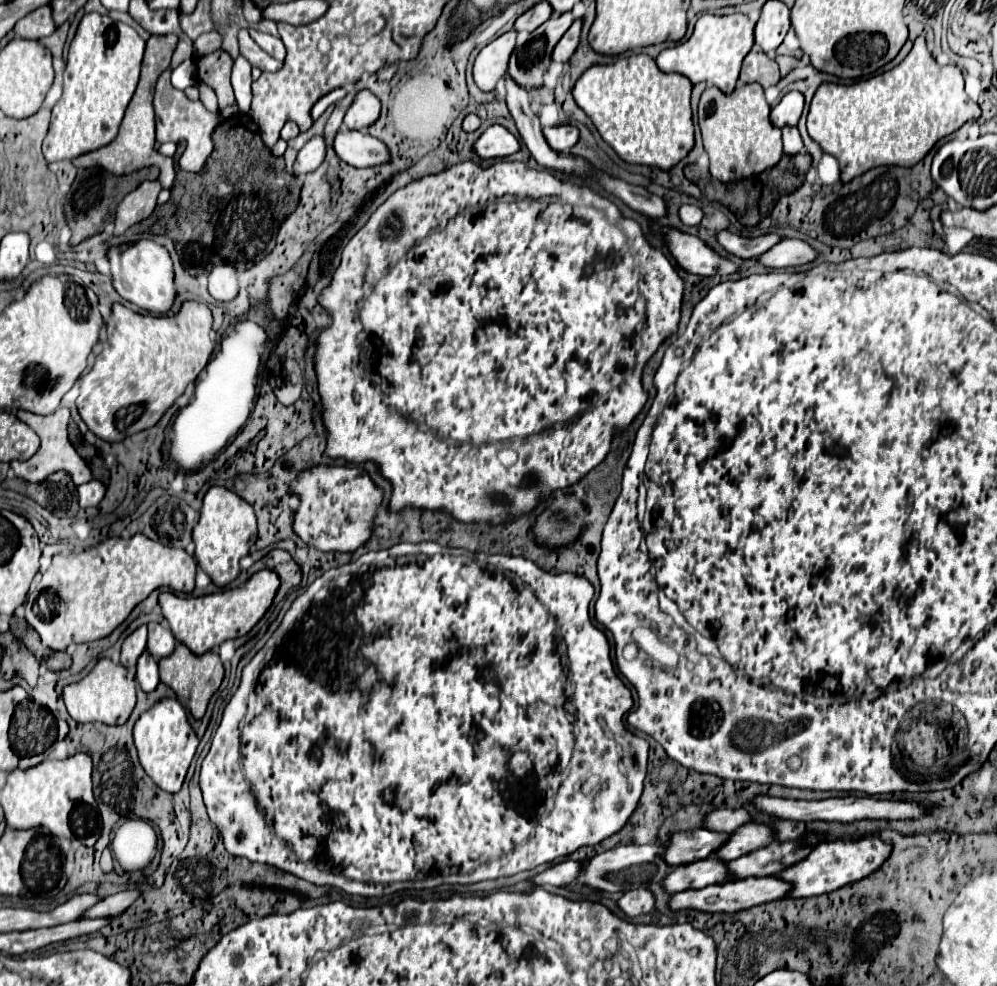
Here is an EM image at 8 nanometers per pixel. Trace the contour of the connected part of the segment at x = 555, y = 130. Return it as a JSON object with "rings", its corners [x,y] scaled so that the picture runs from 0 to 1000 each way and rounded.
{"rings":[[[557,127],[557,129],[545,129],[545,137],[549,145],[563,155],[569,155],[575,147],[581,143],[581,131],[575,127]]]}

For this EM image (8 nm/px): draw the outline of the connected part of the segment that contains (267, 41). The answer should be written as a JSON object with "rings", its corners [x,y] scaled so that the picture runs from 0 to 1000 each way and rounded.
{"rings":[[[252,29],[250,33],[252,33],[254,42],[256,42],[264,52],[268,52],[272,58],[276,58],[278,62],[284,62],[284,60],[286,60],[286,46],[282,44],[280,38],[274,38],[274,35],[268,35],[268,33],[260,33],[260,31],[256,31],[256,29]]]}

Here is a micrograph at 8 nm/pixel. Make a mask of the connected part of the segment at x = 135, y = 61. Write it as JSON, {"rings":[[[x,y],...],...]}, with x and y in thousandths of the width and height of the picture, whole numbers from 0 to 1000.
{"rings":[[[87,13],[81,19],[77,35],[69,50],[63,96],[57,102],[57,106],[53,109],[49,137],[43,143],[43,157],[49,165],[63,163],[63,161],[75,161],[83,155],[101,151],[115,141],[115,137],[119,135],[127,104],[131,102],[131,96],[135,94],[135,88],[139,84],[143,54],[145,54],[145,42],[137,35],[137,31],[133,27],[129,27],[125,23],[117,23],[111,17],[99,15],[99,13]]]}

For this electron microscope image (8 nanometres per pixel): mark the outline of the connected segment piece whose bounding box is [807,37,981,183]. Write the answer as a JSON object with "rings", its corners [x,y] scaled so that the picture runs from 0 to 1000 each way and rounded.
{"rings":[[[920,38],[914,54],[894,72],[888,72],[868,82],[860,82],[854,86],[838,86],[825,84],[815,102],[809,117],[809,133],[815,143],[823,147],[823,151],[836,157],[844,169],[844,184],[850,186],[860,177],[866,177],[874,169],[882,167],[904,167],[914,169],[920,167],[942,141],[954,137],[964,127],[974,121],[982,121],[984,111],[978,102],[968,94],[968,82],[958,66],[944,68],[928,46],[928,38]]]}

